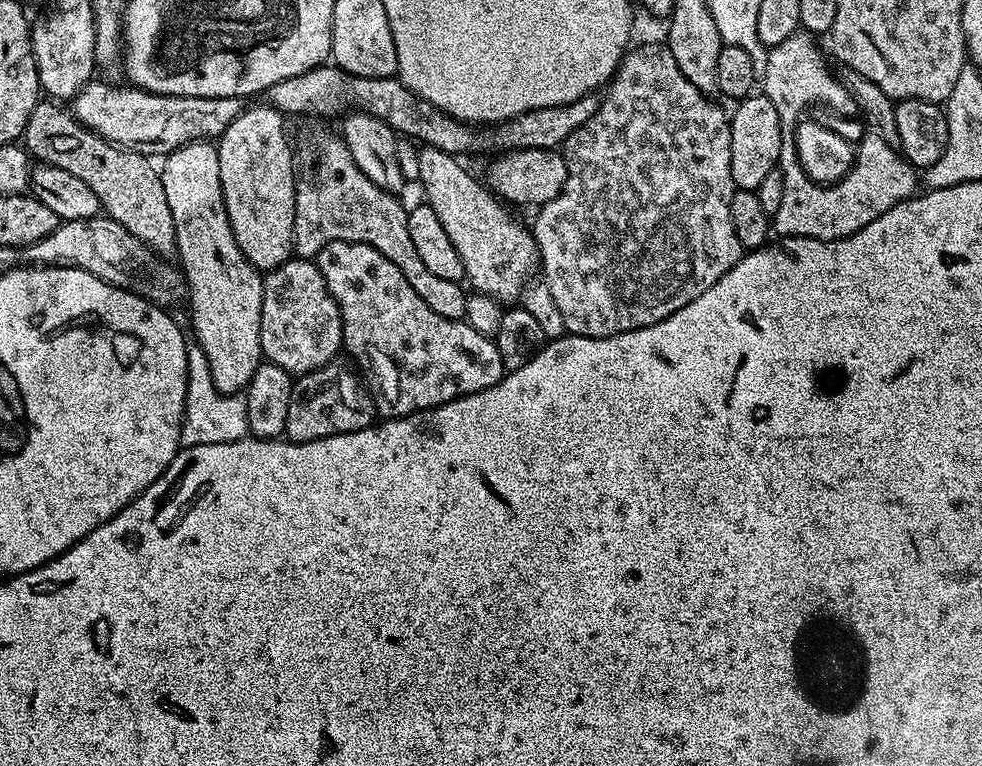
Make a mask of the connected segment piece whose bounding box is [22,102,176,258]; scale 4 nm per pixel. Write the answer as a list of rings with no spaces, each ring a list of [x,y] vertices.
[[[41,102],[36,105],[34,114],[30,114],[30,122],[26,122],[26,130],[22,137],[23,147],[33,161],[50,166],[58,166],[58,170],[67,170],[81,182],[86,182],[90,190],[98,197],[101,209],[114,222],[126,226],[134,238],[138,238],[151,252],[165,258],[176,256],[176,235],[174,234],[174,214],[170,214],[170,205],[166,202],[166,190],[162,186],[160,168],[152,165],[143,152],[132,152],[128,148],[120,148],[104,140],[97,132],[83,128],[72,116],[67,107],[56,102]]]

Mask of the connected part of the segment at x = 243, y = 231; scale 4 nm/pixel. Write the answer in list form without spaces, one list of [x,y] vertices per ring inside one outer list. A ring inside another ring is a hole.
[[[261,102],[257,108],[252,106],[245,107],[243,112],[238,114],[238,118],[234,118],[234,122],[230,122],[230,126],[226,126],[226,130],[218,137],[216,144],[216,153],[218,154],[218,170],[222,178],[222,194],[226,202],[226,214],[230,218],[230,230],[234,230],[234,242],[238,242],[238,250],[242,250],[242,254],[246,254],[248,261],[257,268],[262,274],[267,274],[275,270],[278,266],[282,266],[286,261],[293,259],[294,249],[292,246],[292,235],[294,234],[294,214],[296,213],[296,189],[298,187],[298,175],[292,169],[292,148],[288,145],[288,132],[284,129],[285,113],[280,112],[267,103]]]

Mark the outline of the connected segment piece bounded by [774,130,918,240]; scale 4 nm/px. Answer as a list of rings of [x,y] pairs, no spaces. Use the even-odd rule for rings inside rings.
[[[875,130],[861,137],[852,168],[833,184],[821,186],[803,172],[792,134],[785,135],[782,142],[778,167],[784,179],[784,190],[782,206],[778,206],[774,217],[774,232],[780,238],[805,236],[815,240],[841,240],[853,236],[858,230],[870,226],[874,218],[886,214],[886,210],[910,199],[918,188],[917,169]]]

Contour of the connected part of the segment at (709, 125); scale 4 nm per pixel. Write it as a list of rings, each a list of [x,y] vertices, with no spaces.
[[[663,43],[644,44],[641,48],[635,48],[633,47],[631,50],[625,52],[624,59],[620,61],[620,67],[617,68],[615,76],[612,77],[606,91],[600,97],[600,105],[597,112],[594,113],[594,118],[590,118],[590,122],[586,122],[586,126],[578,126],[578,130],[574,130],[574,134],[570,134],[570,138],[566,138],[566,142],[562,146],[562,155],[566,162],[566,182],[562,186],[558,198],[539,205],[537,212],[540,213],[536,216],[536,225],[531,225],[530,228],[532,235],[536,237],[536,248],[540,252],[539,267],[542,269],[542,282],[550,290],[550,298],[554,298],[554,306],[558,306],[559,312],[562,313],[562,322],[565,329],[574,336],[613,336],[614,334],[622,334],[623,332],[638,330],[646,326],[654,326],[658,322],[662,322],[662,318],[666,318],[670,314],[682,310],[682,306],[686,306],[686,302],[694,302],[694,298],[698,298],[698,294],[710,290],[710,286],[714,286],[714,282],[718,282],[718,278],[722,278],[722,274],[726,274],[726,270],[734,267],[740,261],[742,255],[742,249],[738,242],[738,234],[734,234],[734,222],[730,222],[730,198],[734,191],[734,185],[732,183],[732,175],[730,174],[729,113],[727,111],[723,112],[712,101],[712,98],[700,92],[698,86],[694,86],[694,82],[690,82],[686,78],[686,74],[682,74],[682,70],[678,70],[678,62],[674,62],[674,54],[670,54],[670,50]]]

